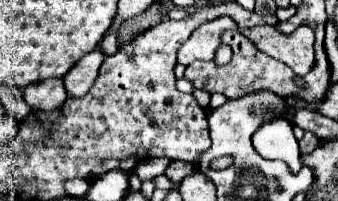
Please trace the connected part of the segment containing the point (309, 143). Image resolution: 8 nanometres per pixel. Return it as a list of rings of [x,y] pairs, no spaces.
[[[305,133],[305,135],[303,135],[303,139],[299,141],[301,153],[309,153],[309,151],[313,151],[319,143],[321,143],[321,139],[319,139],[315,133]]]

